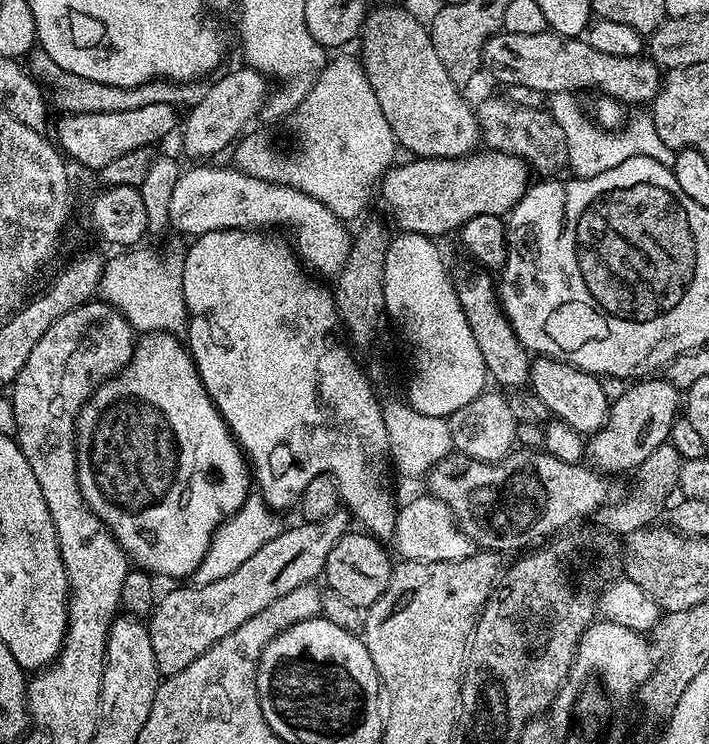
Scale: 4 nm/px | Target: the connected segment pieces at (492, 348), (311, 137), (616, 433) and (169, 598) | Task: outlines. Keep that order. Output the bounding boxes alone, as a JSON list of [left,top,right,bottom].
[[455,271,532,389],[234,56,398,222],[586,378,682,473],[147,510,350,678]]

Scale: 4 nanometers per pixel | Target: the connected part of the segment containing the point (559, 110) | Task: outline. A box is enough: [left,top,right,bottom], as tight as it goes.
[546,91,675,179]

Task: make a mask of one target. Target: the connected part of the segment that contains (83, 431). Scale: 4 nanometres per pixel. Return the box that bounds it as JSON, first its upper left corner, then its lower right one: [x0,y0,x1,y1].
[76,332,254,577]

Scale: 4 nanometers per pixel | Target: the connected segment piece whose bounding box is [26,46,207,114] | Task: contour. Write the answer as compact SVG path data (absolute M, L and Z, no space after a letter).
M39 46L33 48L32 51L28 53L26 57L26 68L27 68L27 71L31 73L31 75L35 77L37 81L45 82L44 80L49 80L49 82L52 83L54 87L56 87L56 104L58 107L64 108L60 110L63 110L65 113L68 113L68 114L71 114L74 112L121 112L122 110L138 110L142 106L162 105L162 104L170 105L175 108L189 108L194 105L197 105L198 102L202 102L202 99L205 98L205 90L207 88L207 85L203 81L174 81L174 80L165 80L165 79L151 80L149 83L144 83L142 86L134 87L134 88L118 88L116 86L106 86L102 82L90 82L86 78L78 78L78 74L70 74L66 70L62 70L60 67L57 66L55 62L52 61L52 59L50 58L50 54L46 54L46 50L42 50L41 48L39 48Z

